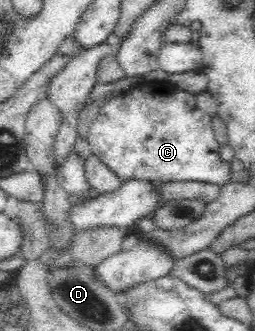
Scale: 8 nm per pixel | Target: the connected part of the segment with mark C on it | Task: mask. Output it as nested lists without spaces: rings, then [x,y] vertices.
[[[160,85],[156,90],[152,89],[152,92],[147,92],[146,88],[134,88],[129,92],[124,92],[123,94],[116,94],[108,100],[101,104],[100,111],[97,114],[98,118],[92,122],[89,132],[87,134],[87,141],[90,144],[90,149],[92,149],[92,155],[98,157],[106,167],[112,170],[113,174],[118,176],[118,179],[122,183],[130,180],[142,180],[142,181],[152,181],[152,182],[173,182],[173,181],[199,181],[206,182],[209,184],[216,184],[222,187],[231,181],[231,169],[230,162],[226,162],[220,159],[220,148],[221,145],[218,144],[214,136],[214,130],[212,129],[211,117],[206,115],[206,112],[202,111],[196,104],[196,97],[194,94],[186,92],[182,89],[175,90],[162,90]]]

